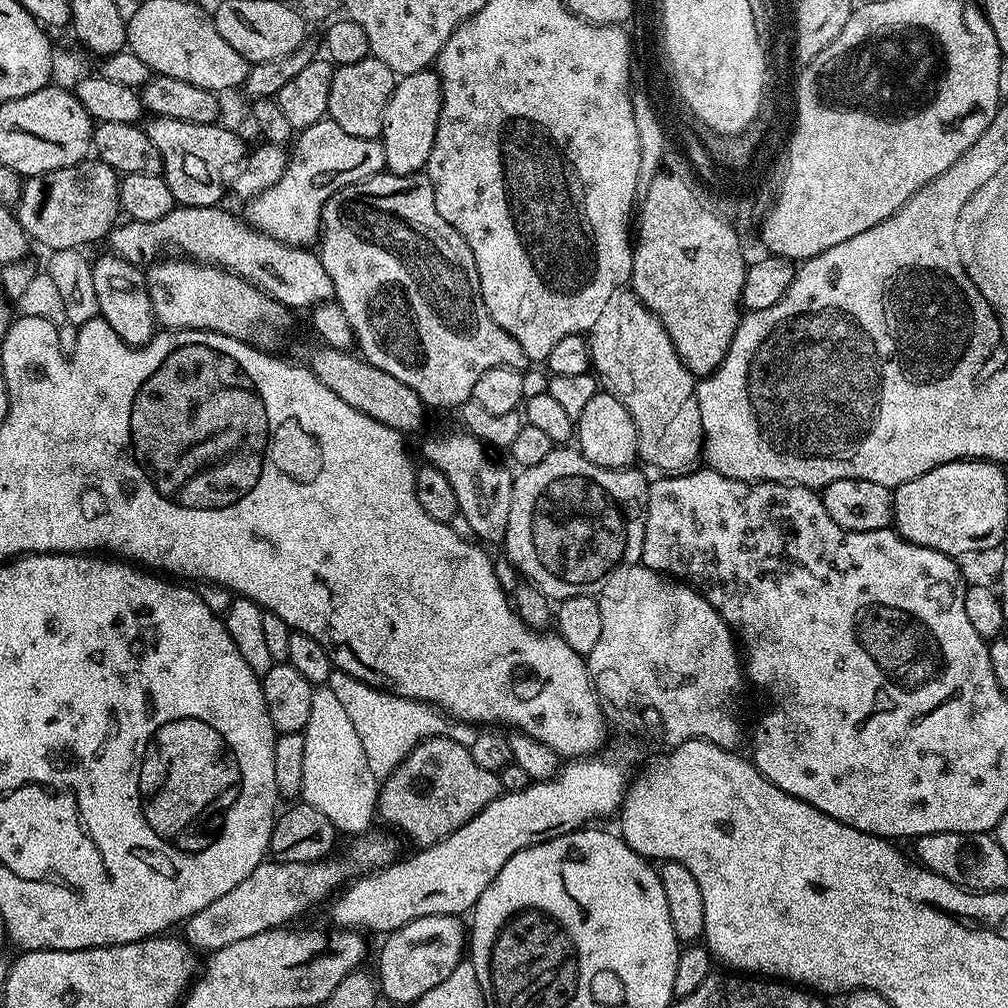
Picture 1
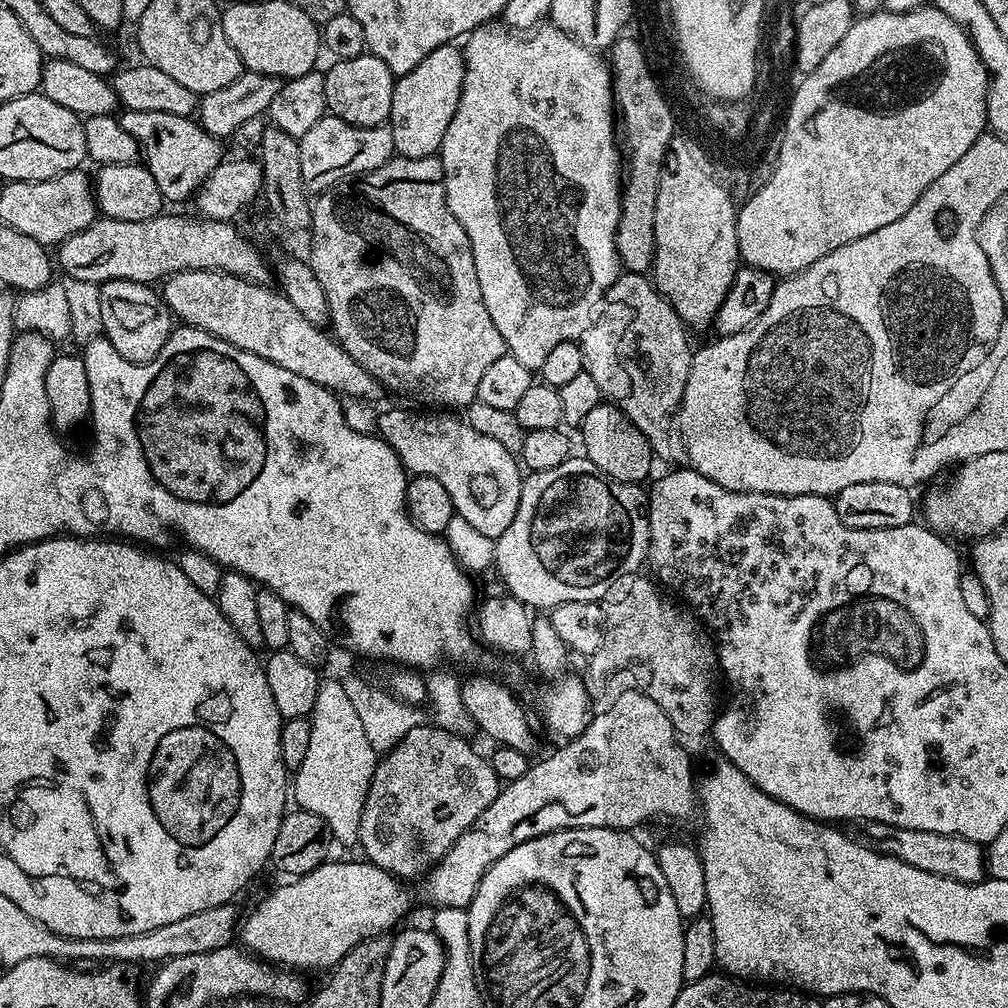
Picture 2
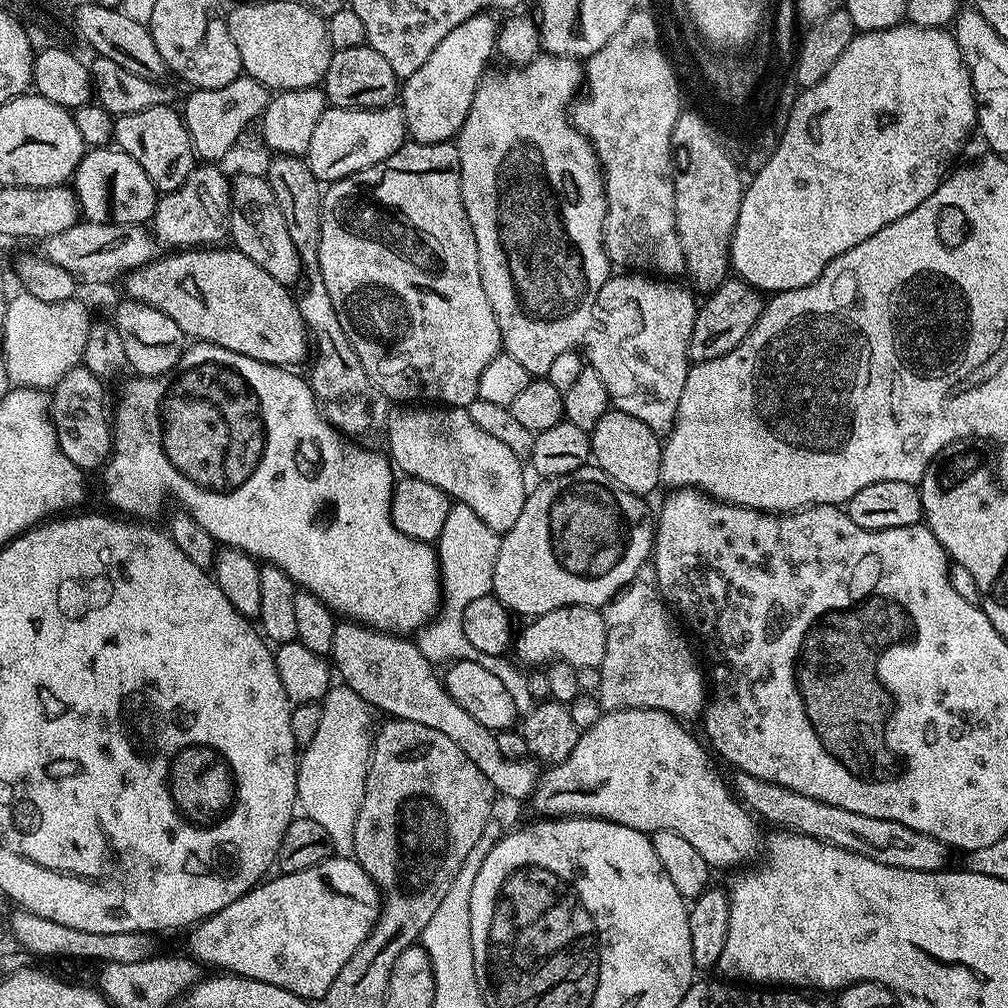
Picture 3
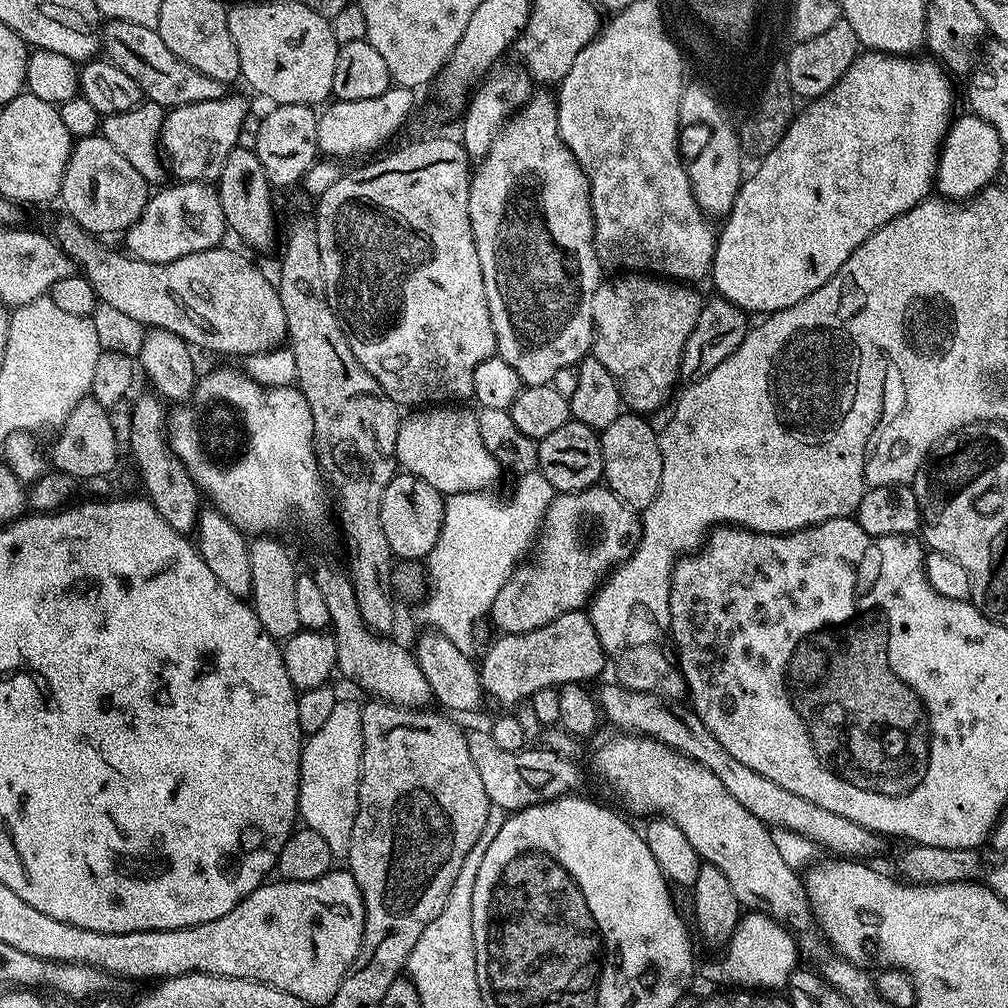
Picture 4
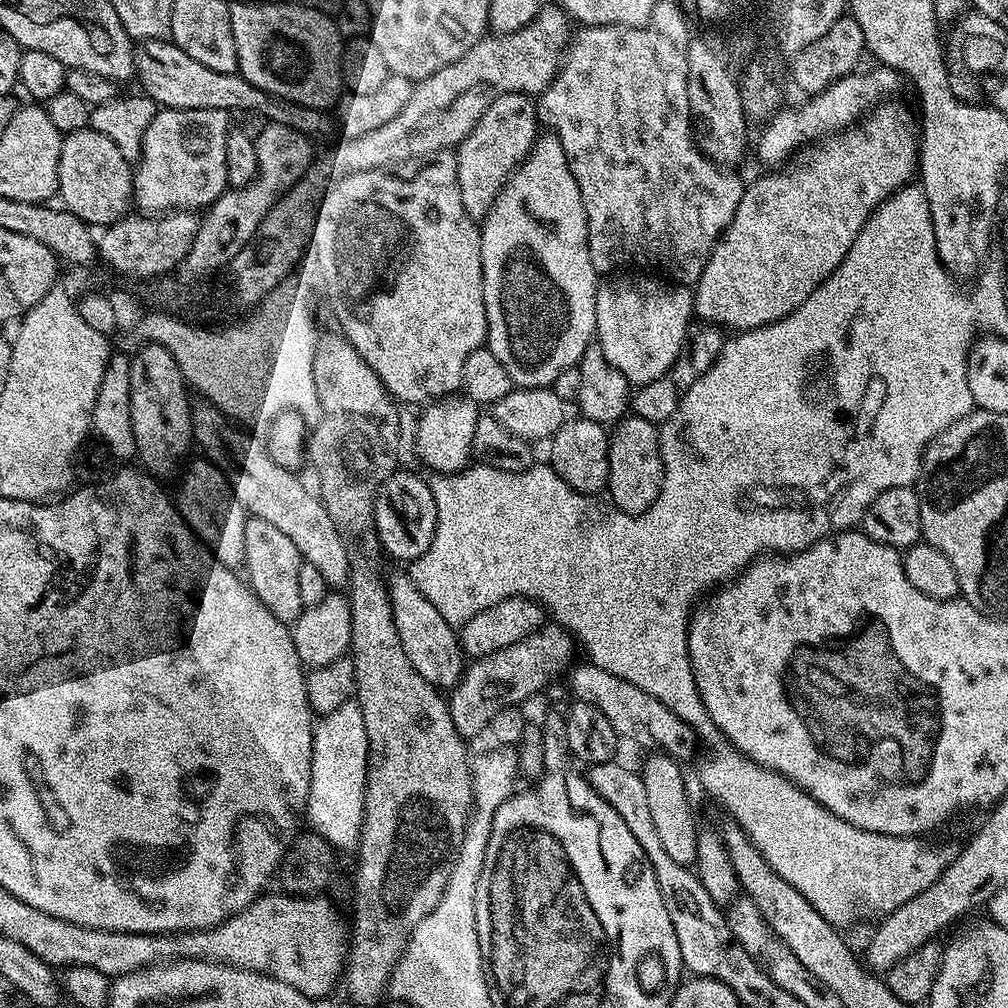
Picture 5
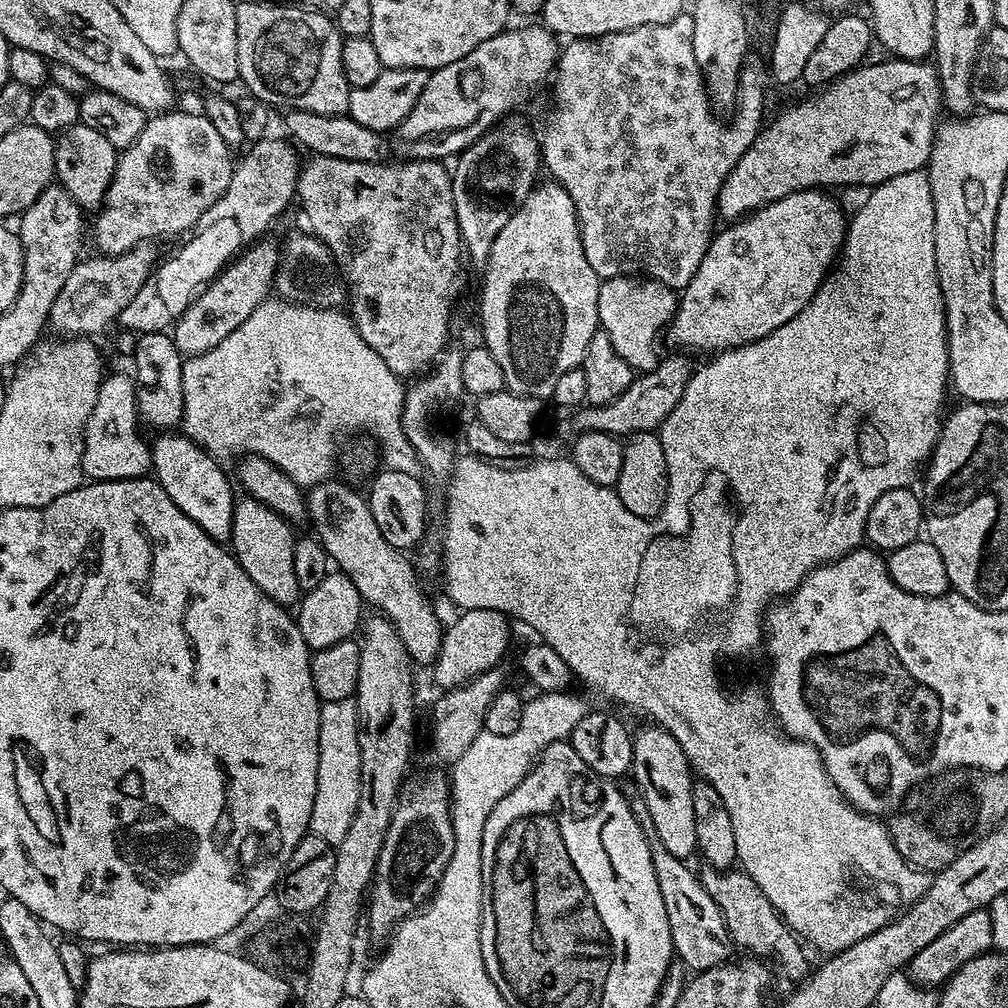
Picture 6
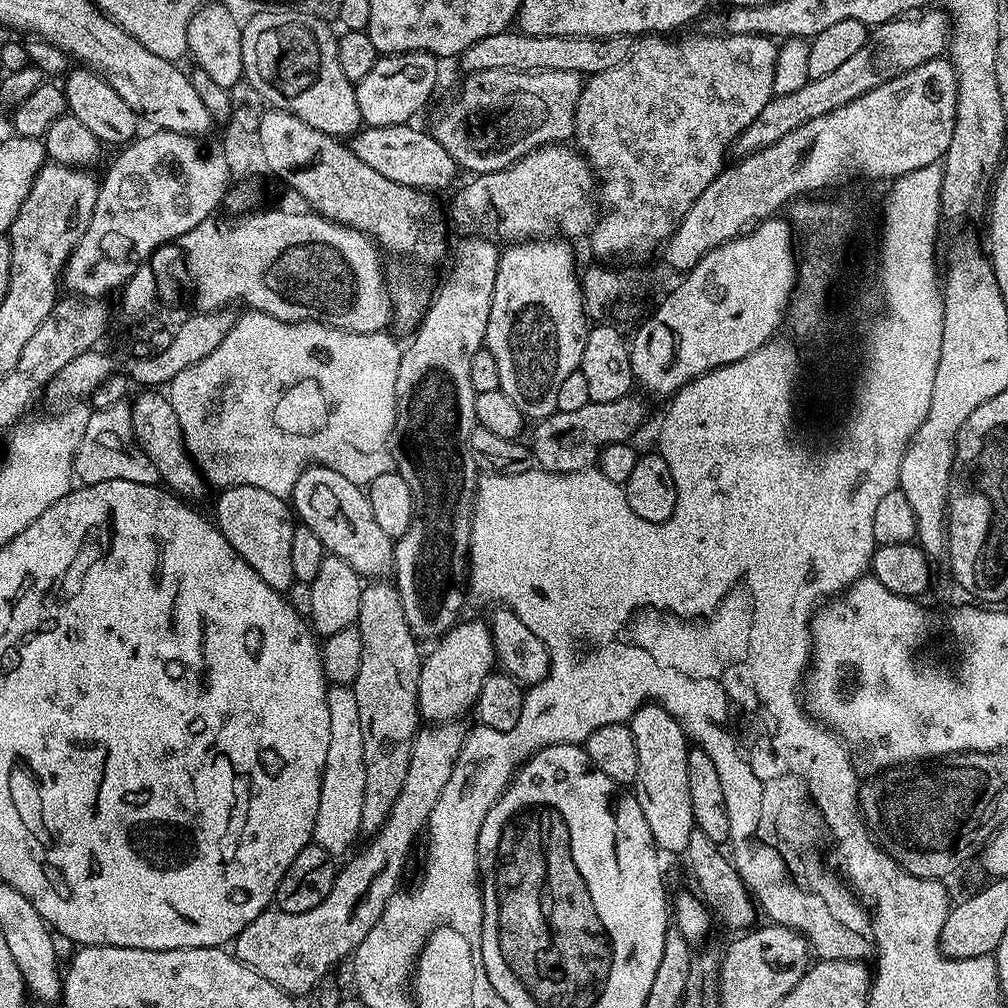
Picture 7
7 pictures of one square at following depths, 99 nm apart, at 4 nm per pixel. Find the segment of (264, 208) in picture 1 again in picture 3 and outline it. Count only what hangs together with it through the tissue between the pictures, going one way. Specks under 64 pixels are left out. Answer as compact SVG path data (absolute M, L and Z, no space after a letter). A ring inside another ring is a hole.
M399 106L386 108L325 107L306 153L306 163L321 182L341 180L343 176L366 170L394 154L406 143L404 110Z

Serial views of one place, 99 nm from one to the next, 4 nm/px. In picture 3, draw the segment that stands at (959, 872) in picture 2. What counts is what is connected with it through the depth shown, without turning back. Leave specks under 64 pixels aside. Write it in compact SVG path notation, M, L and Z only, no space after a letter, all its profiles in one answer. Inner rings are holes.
M739 770L731 774L733 775L732 780L730 776L731 787L744 807L761 821L764 819L777 824L780 830L809 836L824 844L838 846L847 852L870 858L874 862L906 870L941 871L945 867L944 859L950 855L949 849L942 841L930 838L930 834L910 830L910 826L902 826L902 822L886 818L870 818L866 814L854 814L854 810L842 810L838 806L830 806L806 794L798 794L789 788L754 778L754 774L746 774Z

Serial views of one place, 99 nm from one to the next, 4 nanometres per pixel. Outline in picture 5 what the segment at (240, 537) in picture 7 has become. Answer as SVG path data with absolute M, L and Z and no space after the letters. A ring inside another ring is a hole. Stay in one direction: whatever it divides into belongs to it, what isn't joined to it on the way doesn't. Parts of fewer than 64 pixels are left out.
M249 516L246 522L246 554L242 565L246 579L254 594L278 618L278 622L289 626L295 624L296 619L305 610L298 587L298 570L302 561L294 542L286 538L271 522L266 522L257 516Z

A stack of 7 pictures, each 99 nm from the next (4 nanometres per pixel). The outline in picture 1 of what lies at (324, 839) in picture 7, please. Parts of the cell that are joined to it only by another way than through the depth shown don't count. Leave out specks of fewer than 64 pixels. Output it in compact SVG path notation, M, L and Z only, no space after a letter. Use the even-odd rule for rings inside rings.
M313 687L310 722L306 722L303 734L306 742L306 762L302 762L300 788L303 803L314 806L314 810L322 810L337 833L363 834L369 831L373 827L372 819L375 821L378 816L378 778L370 774L362 741L358 739L342 701L334 698L328 687Z

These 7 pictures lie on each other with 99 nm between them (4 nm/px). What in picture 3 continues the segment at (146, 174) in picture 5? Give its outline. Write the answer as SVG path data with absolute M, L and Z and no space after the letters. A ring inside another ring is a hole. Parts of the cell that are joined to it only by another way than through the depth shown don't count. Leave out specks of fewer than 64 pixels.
M241 74L230 86L218 90L197 88L189 91L188 101L182 107L184 129L192 143L193 153L204 162L220 162L231 148L237 147L236 139L242 130L263 117L270 99L269 89L250 75Z

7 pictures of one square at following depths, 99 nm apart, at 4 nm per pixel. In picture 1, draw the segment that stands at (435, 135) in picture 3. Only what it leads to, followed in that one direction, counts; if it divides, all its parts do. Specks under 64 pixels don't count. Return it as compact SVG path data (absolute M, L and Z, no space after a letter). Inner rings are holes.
M434 70L415 72L397 79L396 89L390 94L382 114L382 130L378 137L387 171L414 174L427 169L430 150L434 146L434 134L438 130L438 114L443 105L440 76Z

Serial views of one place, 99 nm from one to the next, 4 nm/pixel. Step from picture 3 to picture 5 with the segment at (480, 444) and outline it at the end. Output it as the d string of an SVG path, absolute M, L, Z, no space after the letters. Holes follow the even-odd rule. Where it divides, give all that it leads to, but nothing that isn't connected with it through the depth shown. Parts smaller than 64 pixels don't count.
M463 392L452 393L429 403L416 426L416 450L431 471L451 475L467 467L473 457L472 440L477 419L482 415L479 404Z

